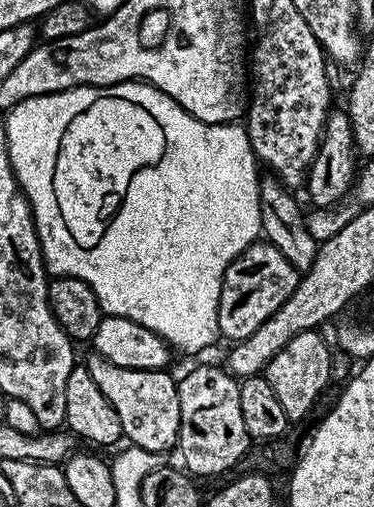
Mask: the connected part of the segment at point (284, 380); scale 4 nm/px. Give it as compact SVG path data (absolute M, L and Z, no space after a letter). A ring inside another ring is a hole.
M317 330L299 332L295 340L289 343L266 364L263 377L271 384L279 404L283 404L283 412L287 412L290 423L297 424L313 410L313 405L321 398L321 393L331 386L333 369L331 368L331 346Z

